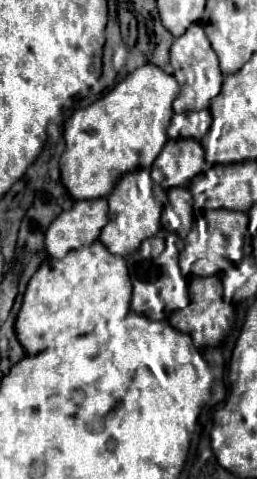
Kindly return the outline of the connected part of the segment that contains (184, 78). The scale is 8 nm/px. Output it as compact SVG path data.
M192 24L180 38L174 40L174 44L170 48L170 64L174 68L174 78L180 84L180 94L174 100L174 112L182 114L182 112L208 108L210 100L220 92L224 76L218 66L218 56L212 50L200 24Z

